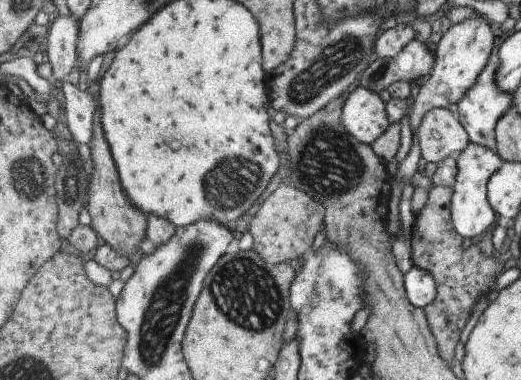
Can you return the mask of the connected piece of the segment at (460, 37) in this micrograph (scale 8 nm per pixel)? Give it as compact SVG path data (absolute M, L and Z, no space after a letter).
M472 18L453 24L443 33L437 46L436 62L430 73L428 81L420 88L415 98L412 112L407 117L412 133L417 133L418 128L423 125L424 116L430 110L449 108L452 104L459 104L467 97L478 84L483 72L491 65L492 54L495 53L496 36L494 36L494 25L486 19Z

